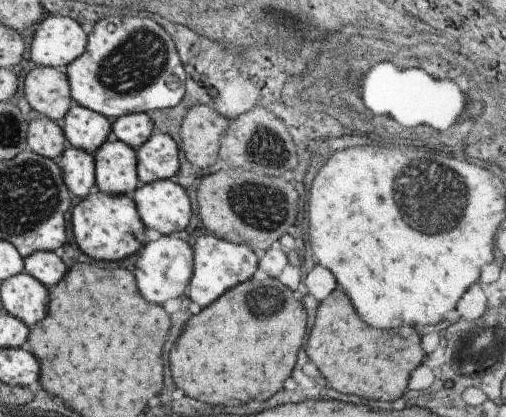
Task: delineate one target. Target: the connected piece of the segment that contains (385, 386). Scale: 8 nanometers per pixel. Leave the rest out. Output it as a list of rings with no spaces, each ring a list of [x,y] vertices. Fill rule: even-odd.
[[[339,289],[321,301],[307,347],[313,347],[307,349],[307,355],[331,387],[341,393],[357,393],[365,399],[383,401],[395,401],[405,393],[411,372],[425,362],[427,355],[421,349],[419,333],[413,327],[391,331],[369,327],[359,319],[355,307]]]

